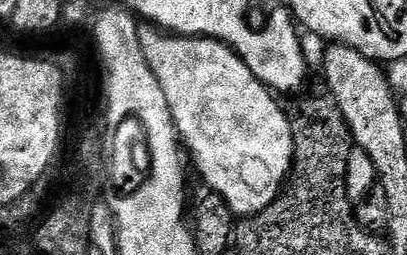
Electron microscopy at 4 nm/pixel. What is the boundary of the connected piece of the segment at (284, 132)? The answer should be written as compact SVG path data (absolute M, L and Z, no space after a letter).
M168 32L142 33L143 56L167 96L173 122L184 149L193 157L201 178L214 194L223 196L234 215L252 216L272 204L293 169L293 124L290 115L281 111L274 91L264 86L247 68L240 56L215 38L174 36Z

